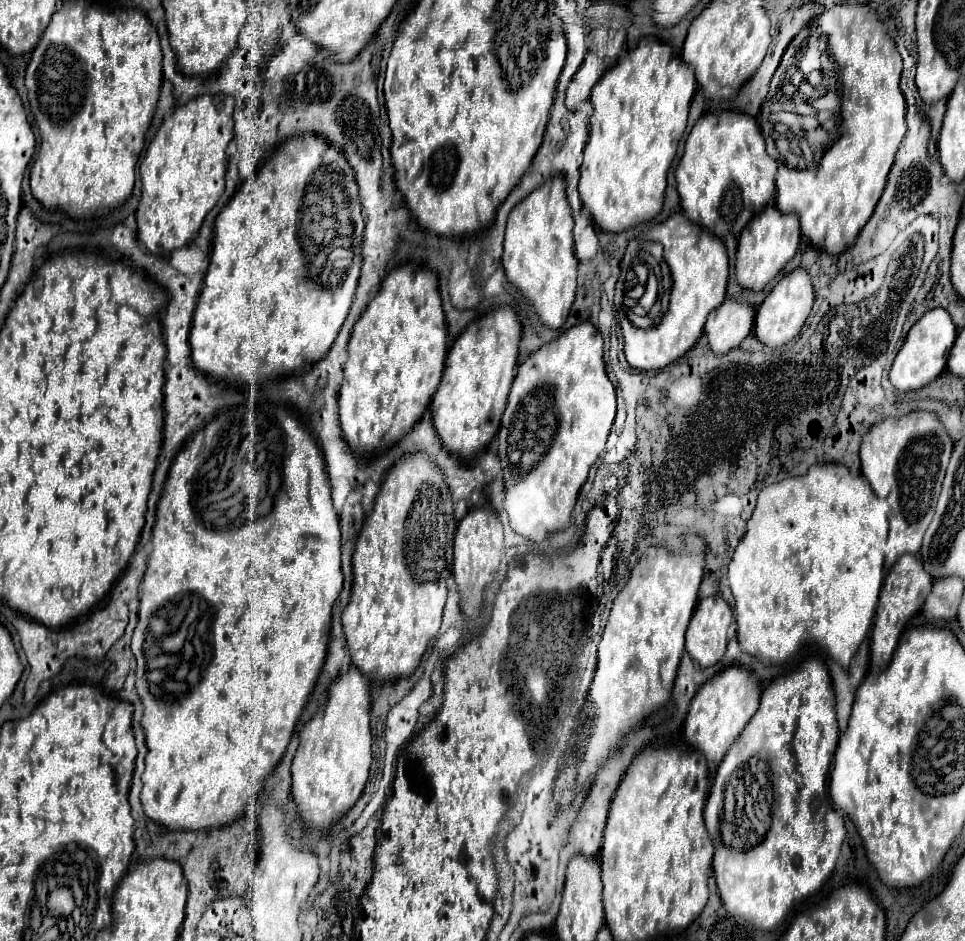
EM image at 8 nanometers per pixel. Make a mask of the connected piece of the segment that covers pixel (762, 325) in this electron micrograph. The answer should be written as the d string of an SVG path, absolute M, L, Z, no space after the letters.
M794 269L792 273L784 275L778 281L778 285L770 291L770 295L758 307L754 337L770 349L786 345L788 341L792 341L800 333L802 325L806 323L806 319L812 311L812 303L814 303L814 287L812 287L810 275L804 269Z

